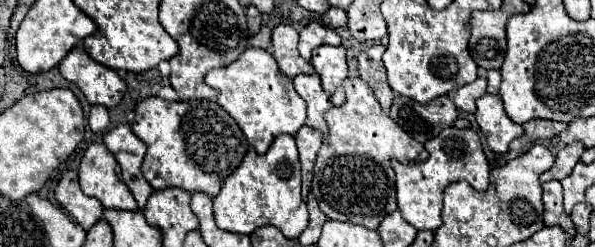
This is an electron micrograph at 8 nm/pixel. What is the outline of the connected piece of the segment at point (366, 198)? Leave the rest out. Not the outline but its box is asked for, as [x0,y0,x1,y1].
[311,77,425,229]

